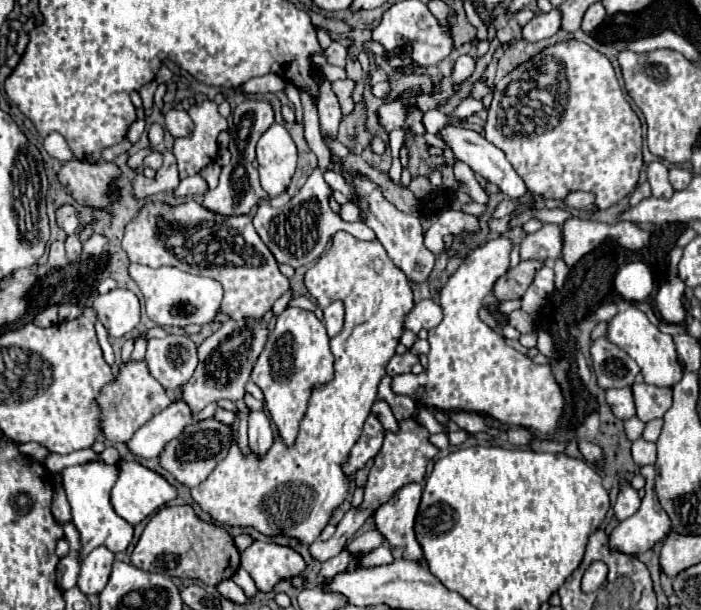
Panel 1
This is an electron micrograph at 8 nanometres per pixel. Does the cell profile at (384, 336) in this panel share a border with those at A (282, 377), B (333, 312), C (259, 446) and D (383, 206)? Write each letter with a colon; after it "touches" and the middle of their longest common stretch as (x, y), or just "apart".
A: touches (308, 398)
B: touches (344, 314)
C: touches (267, 449)
D: touches (391, 260)

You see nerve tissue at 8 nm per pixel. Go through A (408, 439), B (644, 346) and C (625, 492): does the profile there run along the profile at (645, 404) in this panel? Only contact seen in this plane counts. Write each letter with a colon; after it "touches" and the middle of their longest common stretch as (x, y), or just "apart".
A: apart
B: touches (657, 385)
C: apart

